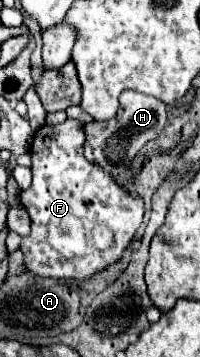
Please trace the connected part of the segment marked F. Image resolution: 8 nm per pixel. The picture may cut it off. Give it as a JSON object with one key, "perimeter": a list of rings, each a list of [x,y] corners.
{"perimeter":[[[67,118],[63,124],[57,126],[45,124],[43,128],[39,128],[31,144],[33,182],[19,196],[21,206],[27,210],[31,218],[31,232],[21,240],[21,252],[25,270],[39,278],[73,278],[73,280],[93,278],[95,274],[103,272],[105,268],[121,260],[121,256],[133,242],[143,222],[145,214],[143,200],[133,198],[123,186],[115,182],[115,178],[109,172],[89,162],[83,156],[83,142],[85,132],[81,130],[81,122]]]}

